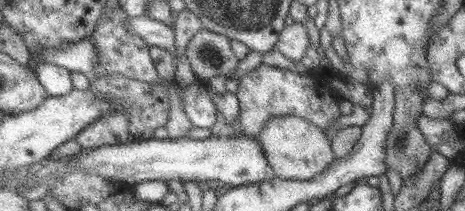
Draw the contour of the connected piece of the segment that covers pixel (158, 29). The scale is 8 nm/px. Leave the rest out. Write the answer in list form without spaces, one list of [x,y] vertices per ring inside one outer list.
[[[148,16],[127,17],[126,29],[130,33],[138,34],[147,46],[155,45],[165,49],[173,57],[176,63],[176,53],[174,50],[174,33],[169,25],[164,24],[161,20],[153,20]]]

